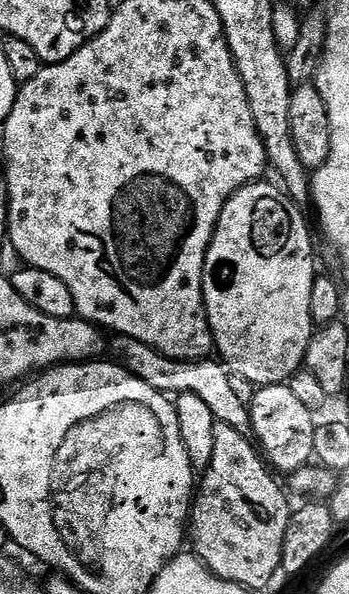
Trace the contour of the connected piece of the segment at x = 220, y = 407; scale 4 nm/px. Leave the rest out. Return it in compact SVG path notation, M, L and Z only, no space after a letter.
M132 340L124 343L125 354L129 357L127 369L130 374L137 375L151 388L155 388L160 394L176 396L179 394L194 394L203 400L203 404L211 409L214 419L235 428L241 435L249 436L252 433L252 422L249 409L239 400L231 387L231 376L228 369L222 363L213 362L214 359L201 359L198 362L186 362L180 358L169 358L158 350L152 350L147 344Z

